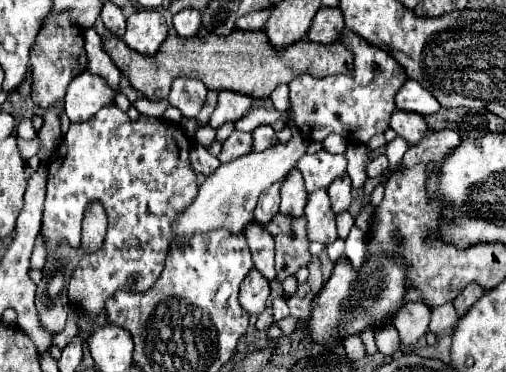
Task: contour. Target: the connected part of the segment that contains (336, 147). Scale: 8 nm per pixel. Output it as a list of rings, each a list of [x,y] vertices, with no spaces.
[[[332,134],[332,136],[328,136],[328,138],[324,138],[322,140],[322,144],[324,144],[324,148],[328,150],[328,152],[332,152],[332,154],[342,154],[344,150],[346,150],[346,146],[348,146],[348,142],[344,140],[344,138],[340,138],[340,136],[336,136],[336,134]]]

